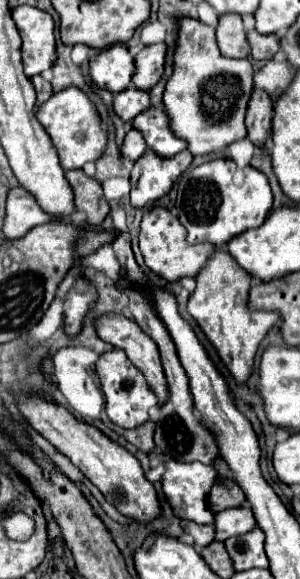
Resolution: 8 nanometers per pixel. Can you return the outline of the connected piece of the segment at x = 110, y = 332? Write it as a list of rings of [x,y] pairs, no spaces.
[[[118,314],[102,316],[96,322],[98,336],[104,342],[110,342],[114,348],[120,348],[126,352],[126,356],[132,360],[132,364],[144,374],[148,386],[158,396],[158,406],[164,402],[164,368],[160,364],[160,354],[150,336],[146,336],[140,326]]]

